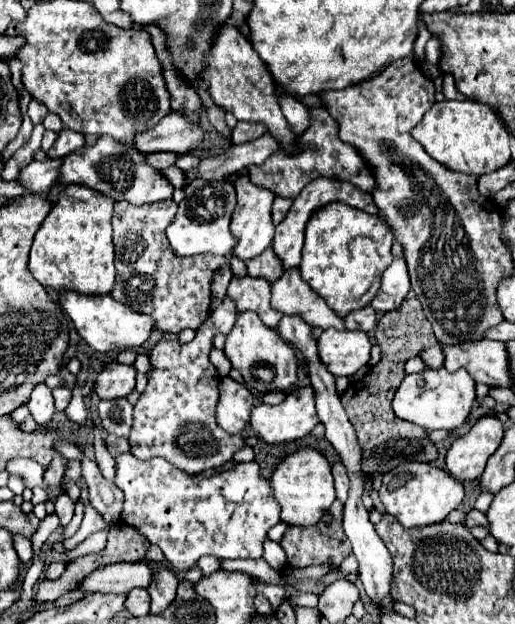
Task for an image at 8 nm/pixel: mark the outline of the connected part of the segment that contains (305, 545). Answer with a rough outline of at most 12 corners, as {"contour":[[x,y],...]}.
{"contour":[[336,500],[315,527],[287,527],[291,567],[335,565],[351,555]]}

